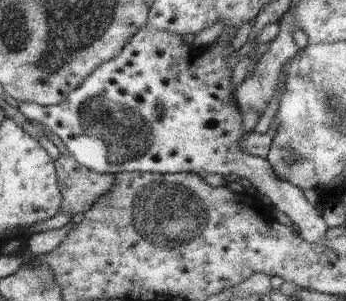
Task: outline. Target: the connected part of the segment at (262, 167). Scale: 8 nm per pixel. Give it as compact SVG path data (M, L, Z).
M143 27L131 36L117 56L97 66L60 103L39 106L27 101L17 101L16 109L27 121L37 122L55 133L77 163L97 173L115 174L127 170L160 175L177 172L200 175L232 173L245 177L253 186L252 192L260 192L269 199L269 205L278 217L297 225L297 233L305 242L311 244L317 252L327 252L329 247L323 234L329 227L317 214L315 206L305 199L302 190L279 179L271 164L264 161L264 158L243 153L239 149L239 140L247 136L249 131L243 129L240 111L235 102L235 90L232 90L231 67L225 65L226 53L234 53L230 44L231 37L224 36L225 40L212 51L208 49L210 47L183 45L183 37L171 31L153 31Z

